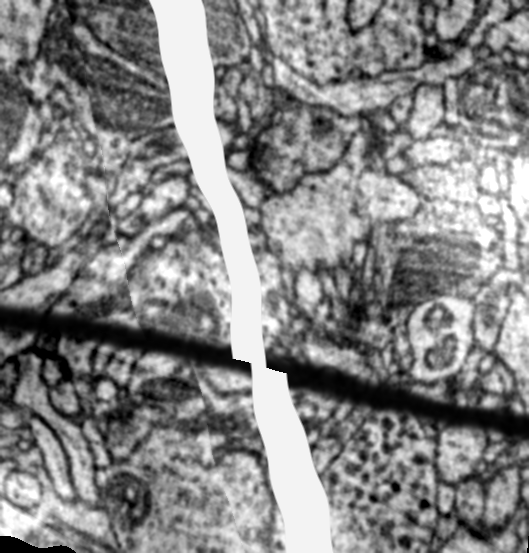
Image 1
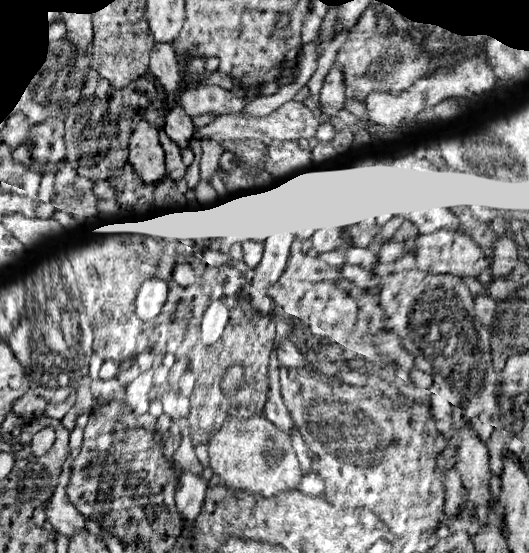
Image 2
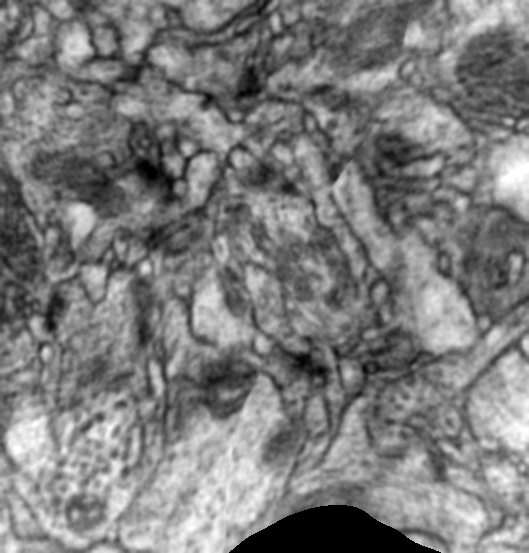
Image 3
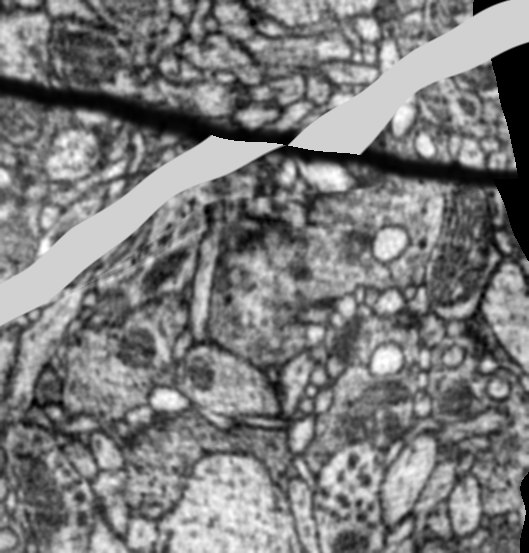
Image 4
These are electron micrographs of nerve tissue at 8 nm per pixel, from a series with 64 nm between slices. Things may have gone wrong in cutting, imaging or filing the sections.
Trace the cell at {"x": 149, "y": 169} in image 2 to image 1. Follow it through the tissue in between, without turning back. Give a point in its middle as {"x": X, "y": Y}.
{"x": 427, "y": 112}

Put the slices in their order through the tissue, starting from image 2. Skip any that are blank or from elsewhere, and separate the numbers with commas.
2, 4, 3, 1

